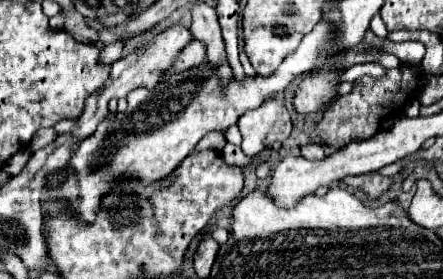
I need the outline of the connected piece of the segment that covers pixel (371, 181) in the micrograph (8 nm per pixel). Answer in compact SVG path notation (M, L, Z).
M368 173L368 175L350 175L344 179L346 185L352 185L352 187L360 187L364 189L370 197L378 197L382 195L390 183L392 183L392 177L380 177L376 173Z

